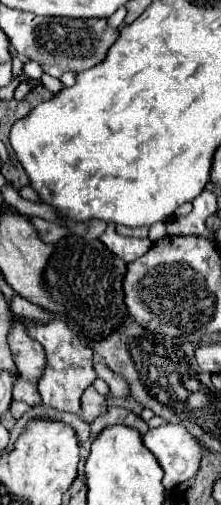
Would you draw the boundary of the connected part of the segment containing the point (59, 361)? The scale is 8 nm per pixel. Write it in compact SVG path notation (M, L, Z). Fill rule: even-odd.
M58 319L58 323L48 323L48 325L30 325L28 323L28 335L42 343L46 349L46 369L44 375L38 383L38 391L42 395L42 403L58 409L58 411L70 411L78 413L80 411L80 397L86 387L92 385L96 379L96 373L92 369L92 351L80 343L80 339L74 335L74 331Z

